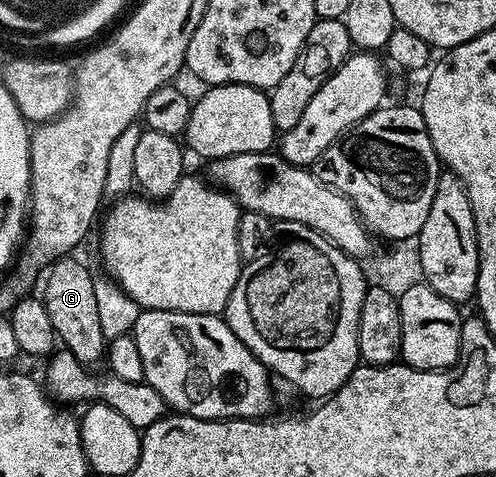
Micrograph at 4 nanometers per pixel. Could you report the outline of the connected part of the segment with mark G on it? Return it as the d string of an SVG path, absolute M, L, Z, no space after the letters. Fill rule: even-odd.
M65 257L56 260L48 268L43 283L42 298L46 313L50 313L50 321L54 321L56 338L62 344L63 350L74 353L74 357L78 357L78 361L85 365L96 365L92 363L98 362L99 359L101 362L106 355L106 340L102 325L98 321L93 272L88 272L76 257Z

